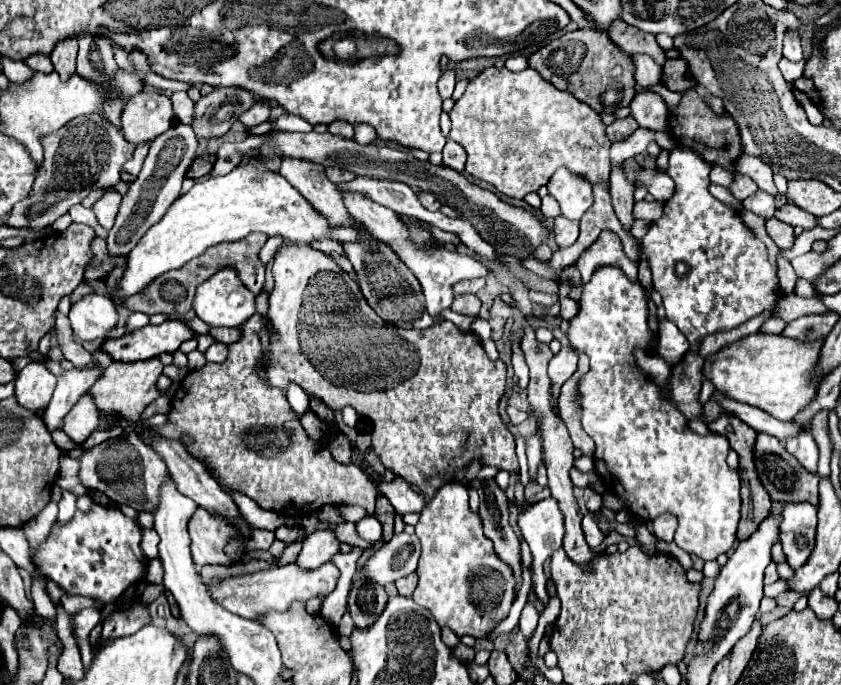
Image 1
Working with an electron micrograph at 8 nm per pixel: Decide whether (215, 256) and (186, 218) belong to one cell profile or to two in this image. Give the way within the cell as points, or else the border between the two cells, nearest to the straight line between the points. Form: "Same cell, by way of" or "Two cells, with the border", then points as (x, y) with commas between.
Two cells, with the border (162, 276), (167, 272), (182, 268), (189, 260), (200, 256), (211, 246), (245, 239), (251, 232), (262, 232), (265, 234)

